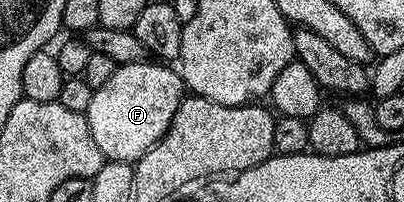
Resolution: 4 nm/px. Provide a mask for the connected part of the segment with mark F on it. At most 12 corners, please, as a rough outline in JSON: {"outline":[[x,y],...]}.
{"outline":[[116,66],[85,112],[104,160],[135,164],[169,129],[183,76]]}

